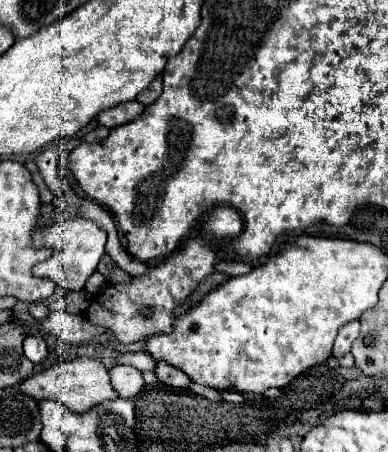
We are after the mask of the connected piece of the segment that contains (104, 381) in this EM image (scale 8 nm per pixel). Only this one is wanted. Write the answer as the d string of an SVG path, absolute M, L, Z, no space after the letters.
M75 358L75 360L67 360L61 362L49 370L41 370L37 372L33 378L21 382L19 386L25 394L33 396L35 400L47 398L47 400L59 400L61 404L65 404L69 410L73 412L87 412L93 406L103 404L105 400L115 400L119 394L113 390L111 382L109 382L109 372L103 366L101 360L97 358Z

